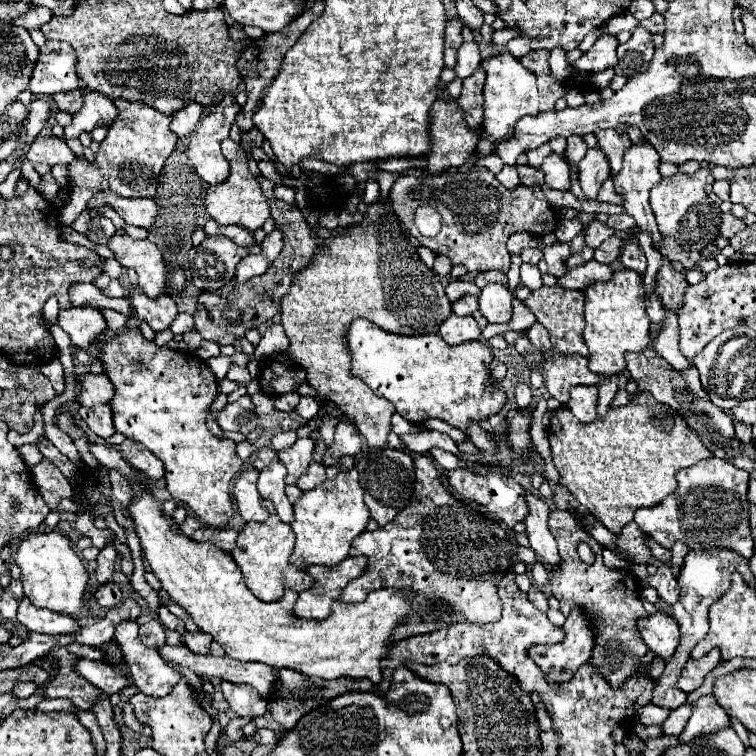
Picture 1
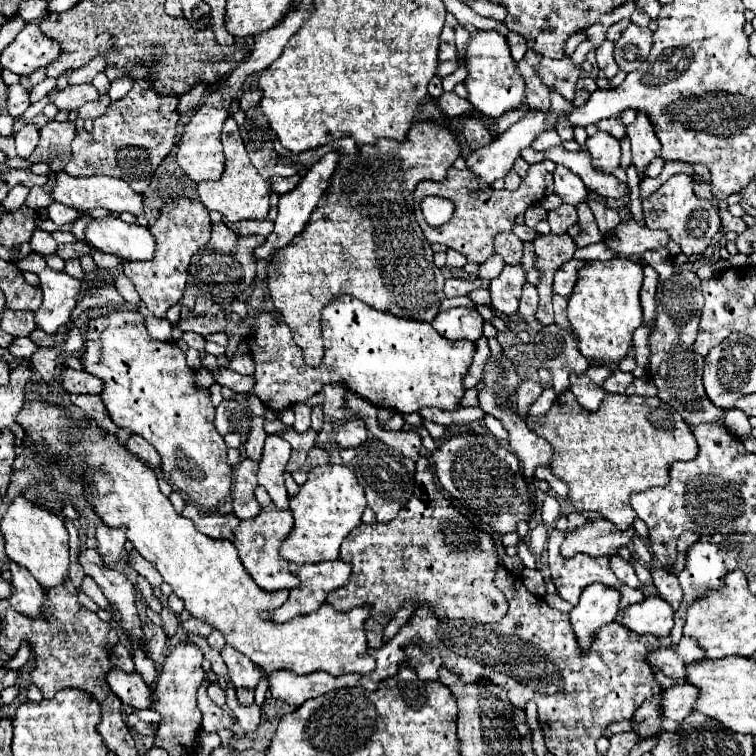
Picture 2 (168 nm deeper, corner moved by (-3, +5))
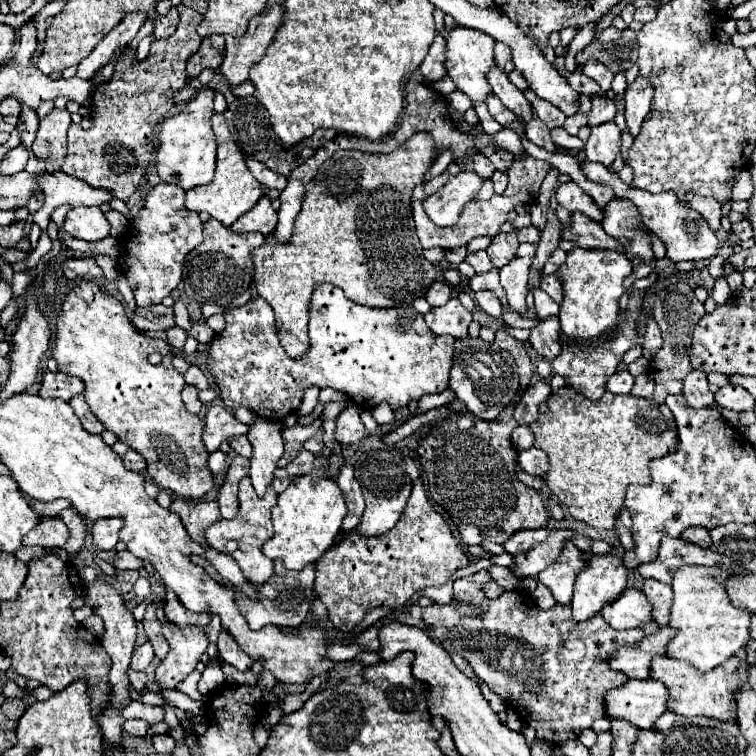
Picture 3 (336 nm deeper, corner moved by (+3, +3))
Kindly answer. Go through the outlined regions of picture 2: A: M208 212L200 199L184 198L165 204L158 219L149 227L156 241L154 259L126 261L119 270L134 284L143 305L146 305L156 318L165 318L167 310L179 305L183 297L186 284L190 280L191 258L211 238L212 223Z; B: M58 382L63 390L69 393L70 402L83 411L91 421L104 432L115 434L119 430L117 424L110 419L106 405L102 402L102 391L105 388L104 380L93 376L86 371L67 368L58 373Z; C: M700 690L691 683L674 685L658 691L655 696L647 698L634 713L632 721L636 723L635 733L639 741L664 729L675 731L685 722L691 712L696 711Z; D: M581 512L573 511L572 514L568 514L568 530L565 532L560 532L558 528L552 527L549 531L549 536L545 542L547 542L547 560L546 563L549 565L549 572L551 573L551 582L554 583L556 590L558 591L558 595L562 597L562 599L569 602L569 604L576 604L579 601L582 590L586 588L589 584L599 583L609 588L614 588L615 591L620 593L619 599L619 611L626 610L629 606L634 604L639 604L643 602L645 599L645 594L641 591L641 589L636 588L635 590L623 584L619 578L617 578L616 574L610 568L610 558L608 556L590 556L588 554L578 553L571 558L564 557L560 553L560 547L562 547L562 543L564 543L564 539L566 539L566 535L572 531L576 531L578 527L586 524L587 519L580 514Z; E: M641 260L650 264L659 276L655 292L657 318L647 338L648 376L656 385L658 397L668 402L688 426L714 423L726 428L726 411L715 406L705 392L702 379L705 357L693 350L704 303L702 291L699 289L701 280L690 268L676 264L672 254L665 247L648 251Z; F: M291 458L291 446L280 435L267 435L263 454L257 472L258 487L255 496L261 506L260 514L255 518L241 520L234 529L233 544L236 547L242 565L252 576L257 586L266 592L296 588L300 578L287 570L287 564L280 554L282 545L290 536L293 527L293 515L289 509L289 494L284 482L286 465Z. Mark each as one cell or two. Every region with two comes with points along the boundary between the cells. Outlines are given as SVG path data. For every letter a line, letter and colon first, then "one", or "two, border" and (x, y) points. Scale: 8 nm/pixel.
A: one
B: two, border (69, 394), (73, 392), (100, 396)
C: two, border (661, 691), (661, 710), (662, 728)
D: one
E: one
F: two, border (258, 485), (266, 491), (271, 501), (279, 509), (289, 509)

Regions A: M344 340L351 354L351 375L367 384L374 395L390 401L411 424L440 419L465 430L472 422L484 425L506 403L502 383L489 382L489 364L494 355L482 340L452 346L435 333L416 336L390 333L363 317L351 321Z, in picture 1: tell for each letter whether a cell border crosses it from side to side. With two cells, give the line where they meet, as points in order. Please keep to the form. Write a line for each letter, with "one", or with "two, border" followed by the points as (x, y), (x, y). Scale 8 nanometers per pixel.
A: one

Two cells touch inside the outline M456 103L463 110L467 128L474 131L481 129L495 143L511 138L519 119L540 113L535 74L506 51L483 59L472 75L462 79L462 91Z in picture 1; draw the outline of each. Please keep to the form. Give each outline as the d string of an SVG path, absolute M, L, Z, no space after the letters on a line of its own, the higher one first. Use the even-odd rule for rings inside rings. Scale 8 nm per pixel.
M506 51L483 59L480 67L485 73L485 83L482 89L484 100L481 130L496 143L514 135L514 127L519 119L540 113L538 84L535 74L523 67L518 59Z
M476 67L476 71L466 79L462 79L462 91L456 103L463 110L467 128L478 131L483 123L482 89L485 83L485 73L482 67Z

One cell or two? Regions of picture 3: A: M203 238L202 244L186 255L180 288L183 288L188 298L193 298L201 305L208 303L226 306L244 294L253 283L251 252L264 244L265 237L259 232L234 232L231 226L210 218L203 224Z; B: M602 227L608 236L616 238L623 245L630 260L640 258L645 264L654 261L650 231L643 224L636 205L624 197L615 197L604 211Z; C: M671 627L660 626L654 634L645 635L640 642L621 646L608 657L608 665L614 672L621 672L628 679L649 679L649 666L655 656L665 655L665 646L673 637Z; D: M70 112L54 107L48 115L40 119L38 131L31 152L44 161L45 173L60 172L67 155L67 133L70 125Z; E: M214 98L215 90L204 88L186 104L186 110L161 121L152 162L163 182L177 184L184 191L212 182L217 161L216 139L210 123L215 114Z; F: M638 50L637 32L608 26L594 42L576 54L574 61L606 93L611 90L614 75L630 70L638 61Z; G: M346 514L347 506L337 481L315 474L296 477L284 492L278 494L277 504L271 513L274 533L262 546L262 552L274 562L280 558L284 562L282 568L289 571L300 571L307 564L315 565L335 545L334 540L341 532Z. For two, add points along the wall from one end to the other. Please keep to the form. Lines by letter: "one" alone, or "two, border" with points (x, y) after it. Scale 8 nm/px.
A: one
B: one
C: one
D: one
E: one
F: two, border (580, 68), (589, 60), (594, 60), (603, 63), (614, 74)
G: one

